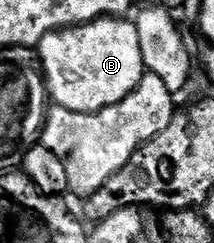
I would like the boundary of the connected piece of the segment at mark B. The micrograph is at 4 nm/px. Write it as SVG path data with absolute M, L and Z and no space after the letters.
M105 16L88 24L78 24L46 34L40 39L38 55L51 99L61 108L79 112L97 112L106 106L122 102L122 98L126 98L126 94L130 94L134 86L138 86L146 71L142 62L142 42L138 38L138 30L128 18Z

